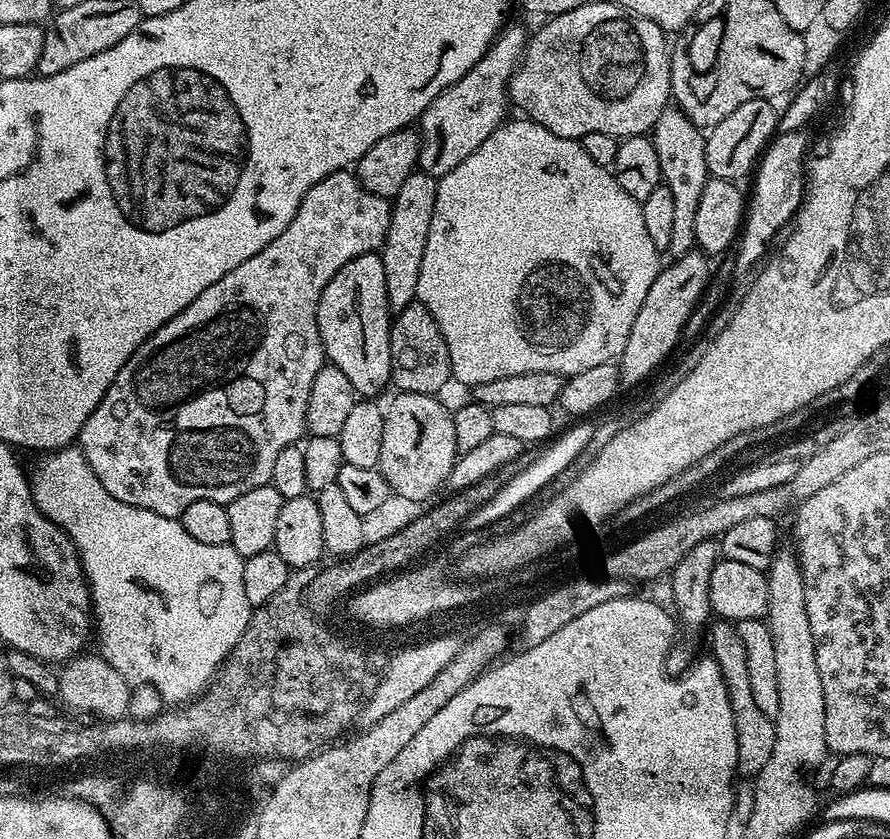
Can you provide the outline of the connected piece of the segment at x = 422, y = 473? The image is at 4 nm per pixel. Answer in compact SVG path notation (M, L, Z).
M400 392L386 404L382 454L378 467L395 495L397 492L404 500L424 500L432 495L435 497L435 492L447 485L457 455L452 412L440 398Z

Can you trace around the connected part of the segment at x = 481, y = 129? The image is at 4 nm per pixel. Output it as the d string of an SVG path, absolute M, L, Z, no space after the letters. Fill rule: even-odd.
M509 23L501 28L492 45L462 74L458 82L451 84L430 106L420 115L418 131L420 133L420 163L419 171L429 172L434 177L441 177L454 170L458 162L466 162L486 138L499 125L505 123L509 115L510 101L508 98L508 83L520 57L524 55L524 45L530 36L520 24Z

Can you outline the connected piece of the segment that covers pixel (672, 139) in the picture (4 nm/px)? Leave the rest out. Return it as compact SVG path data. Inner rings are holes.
M675 106L665 108L652 127L650 139L654 142L654 150L658 150L658 162L662 166L660 179L674 194L674 219L670 246L666 250L669 257L685 256L687 252L696 248L694 234L694 217L698 214L698 201L702 198L702 190L709 180L706 166L706 136L686 114Z

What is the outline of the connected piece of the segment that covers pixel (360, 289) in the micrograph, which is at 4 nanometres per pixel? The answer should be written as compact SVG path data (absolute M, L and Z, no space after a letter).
M367 252L358 258L354 258L350 262L346 262L346 266L342 266L342 270L338 270L334 274L334 278L330 278L330 282L326 282L326 286L320 295L318 302L318 334L322 338L322 346L327 363L332 364L338 370L342 370L342 375L350 382L350 386L354 386L357 397L360 398L376 398L384 387L389 387L392 378L392 359L390 358L390 309L388 307L388 299L386 298L386 274L382 271L382 258L376 252Z

